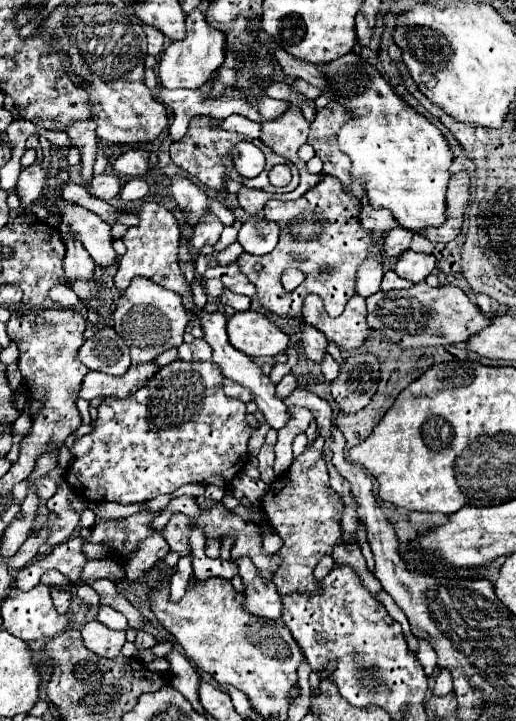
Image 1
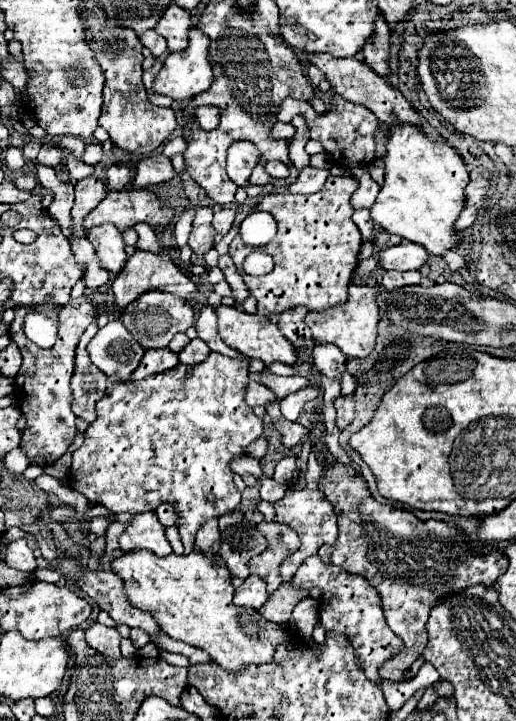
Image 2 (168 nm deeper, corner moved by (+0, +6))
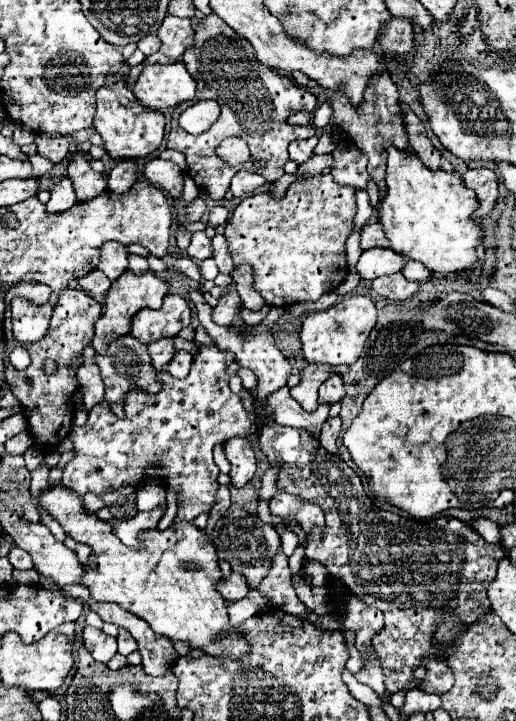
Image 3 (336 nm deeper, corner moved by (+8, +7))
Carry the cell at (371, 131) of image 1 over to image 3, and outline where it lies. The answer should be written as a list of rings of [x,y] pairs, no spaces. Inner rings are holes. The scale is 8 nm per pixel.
[[[390,146],[386,186],[388,190],[376,206],[376,212],[392,250],[442,274],[472,268],[478,260],[476,246],[482,240],[482,230],[472,218],[478,200],[456,172],[430,172],[414,152]]]

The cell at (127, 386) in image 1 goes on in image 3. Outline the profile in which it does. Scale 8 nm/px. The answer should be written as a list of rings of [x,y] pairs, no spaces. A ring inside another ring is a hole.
[[[162,338],[162,340],[156,340],[156,342],[148,344],[148,354],[152,356],[152,366],[158,368],[158,370],[164,370],[168,366],[174,352],[176,350],[174,350],[170,338]]]

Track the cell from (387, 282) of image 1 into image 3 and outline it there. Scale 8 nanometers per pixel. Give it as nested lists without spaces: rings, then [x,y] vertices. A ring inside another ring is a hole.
[[[396,272],[392,276],[380,276],[372,280],[372,288],[388,300],[406,300],[418,290],[418,282],[410,282],[402,272]]]

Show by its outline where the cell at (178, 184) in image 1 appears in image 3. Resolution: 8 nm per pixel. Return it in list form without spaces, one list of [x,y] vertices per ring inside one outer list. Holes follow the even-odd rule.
[[[194,232],[192,234],[192,240],[190,240],[190,246],[188,246],[186,254],[190,258],[196,258],[196,260],[204,260],[204,258],[210,258],[212,256],[210,238],[206,236],[206,232]]]

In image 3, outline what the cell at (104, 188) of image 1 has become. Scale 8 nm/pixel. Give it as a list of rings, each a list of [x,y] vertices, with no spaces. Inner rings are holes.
[[[120,160],[112,172],[108,174],[108,188],[112,192],[118,192],[118,194],[124,194],[130,190],[130,186],[136,182],[136,174],[138,174],[138,168],[134,164],[134,160]]]

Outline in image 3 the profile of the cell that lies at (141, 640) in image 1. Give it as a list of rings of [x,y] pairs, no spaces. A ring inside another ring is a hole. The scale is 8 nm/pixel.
[[[120,628],[120,632],[118,632],[118,652],[124,654],[124,656],[128,656],[134,650],[136,650],[134,636],[126,628]]]

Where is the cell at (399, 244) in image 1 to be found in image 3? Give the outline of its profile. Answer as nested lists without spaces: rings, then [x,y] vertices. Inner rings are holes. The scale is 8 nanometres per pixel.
[[[372,222],[372,224],[364,226],[362,232],[360,232],[360,236],[362,236],[362,240],[360,240],[360,248],[362,250],[374,248],[374,246],[384,246],[384,248],[390,246],[388,238],[384,236],[384,232],[382,232],[382,228],[380,228],[378,222]]]

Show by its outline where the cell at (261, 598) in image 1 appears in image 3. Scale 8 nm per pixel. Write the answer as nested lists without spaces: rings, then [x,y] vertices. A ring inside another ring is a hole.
[[[234,572],[230,578],[226,578],[218,584],[218,592],[224,596],[226,602],[238,602],[250,592],[250,588],[248,588],[248,582],[244,580],[244,576]]]

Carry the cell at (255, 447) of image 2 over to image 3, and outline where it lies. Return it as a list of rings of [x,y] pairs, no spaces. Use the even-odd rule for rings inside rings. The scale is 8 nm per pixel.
[[[245,437],[232,438],[224,444],[224,452],[232,464],[232,470],[230,470],[232,486],[236,488],[246,486],[256,472],[256,460],[254,460],[254,450],[250,440]]]

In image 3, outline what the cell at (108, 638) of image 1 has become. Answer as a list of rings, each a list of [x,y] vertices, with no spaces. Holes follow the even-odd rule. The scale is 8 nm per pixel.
[[[86,626],[82,632],[82,638],[84,638],[84,646],[92,654],[92,658],[102,664],[108,664],[110,658],[116,654],[116,638],[106,636],[98,628]]]

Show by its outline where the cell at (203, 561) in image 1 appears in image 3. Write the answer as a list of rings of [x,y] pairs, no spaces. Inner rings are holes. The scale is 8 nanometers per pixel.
[[[232,510],[218,520],[212,532],[212,544],[216,546],[218,558],[226,560],[234,572],[246,576],[250,588],[256,588],[270,568],[272,556],[280,546],[280,538],[276,530],[270,524],[264,524],[256,514],[250,514],[246,510]]]

